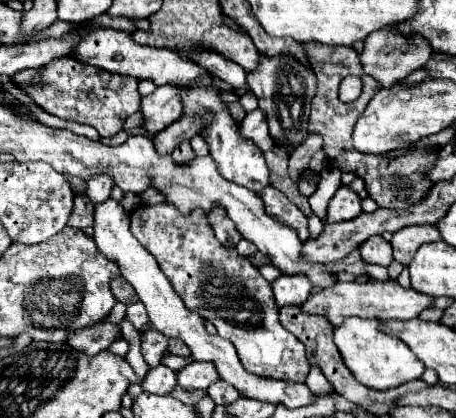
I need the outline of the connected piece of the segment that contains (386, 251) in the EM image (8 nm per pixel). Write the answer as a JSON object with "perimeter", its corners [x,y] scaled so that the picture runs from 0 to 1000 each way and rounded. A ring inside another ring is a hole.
{"perimeter":[[[816,565],[789,589],[794,622],[807,632],[829,632],[829,636],[855,636],[864,612],[860,612],[860,589],[846,579],[838,565]]]}

